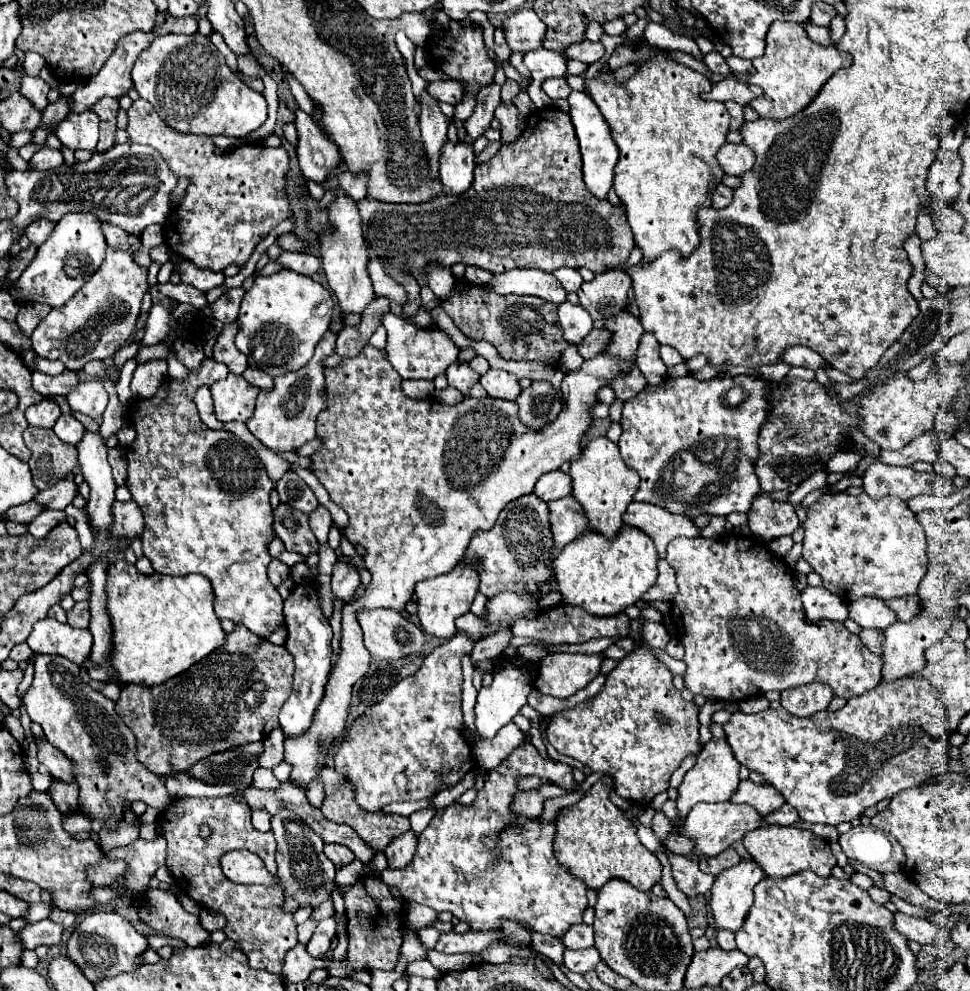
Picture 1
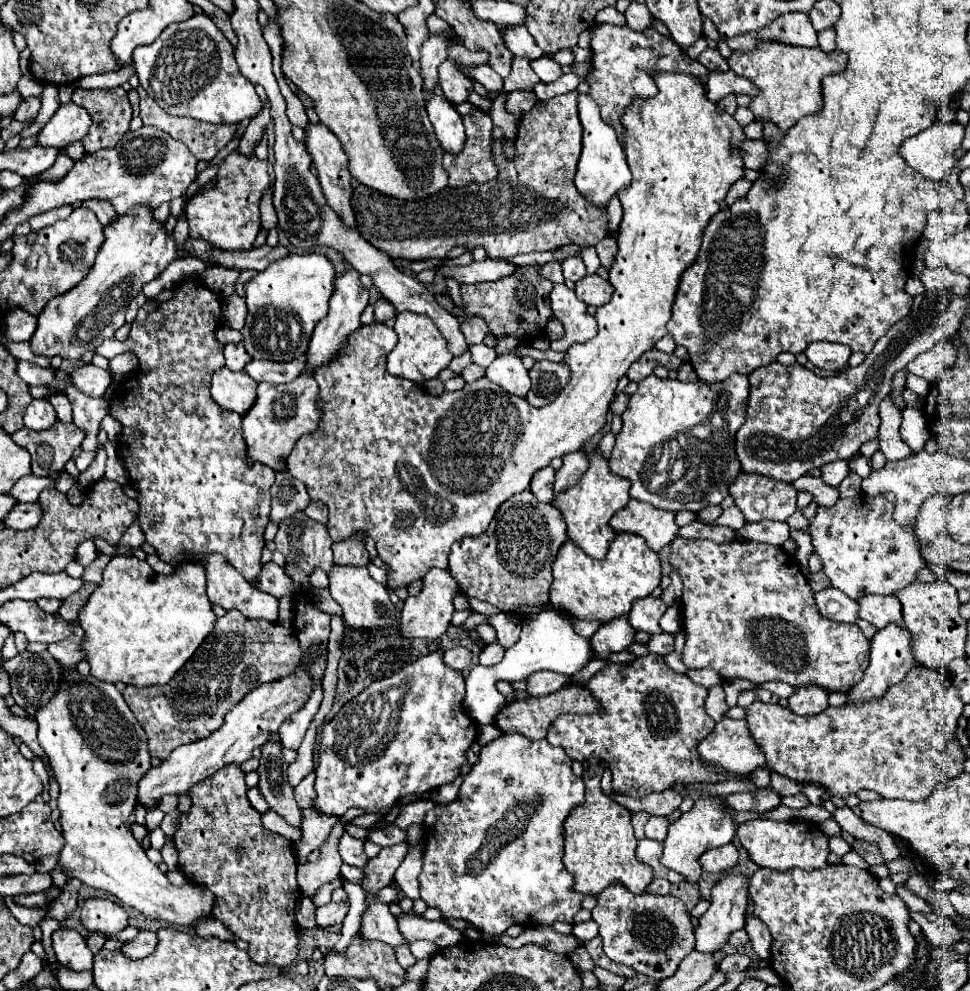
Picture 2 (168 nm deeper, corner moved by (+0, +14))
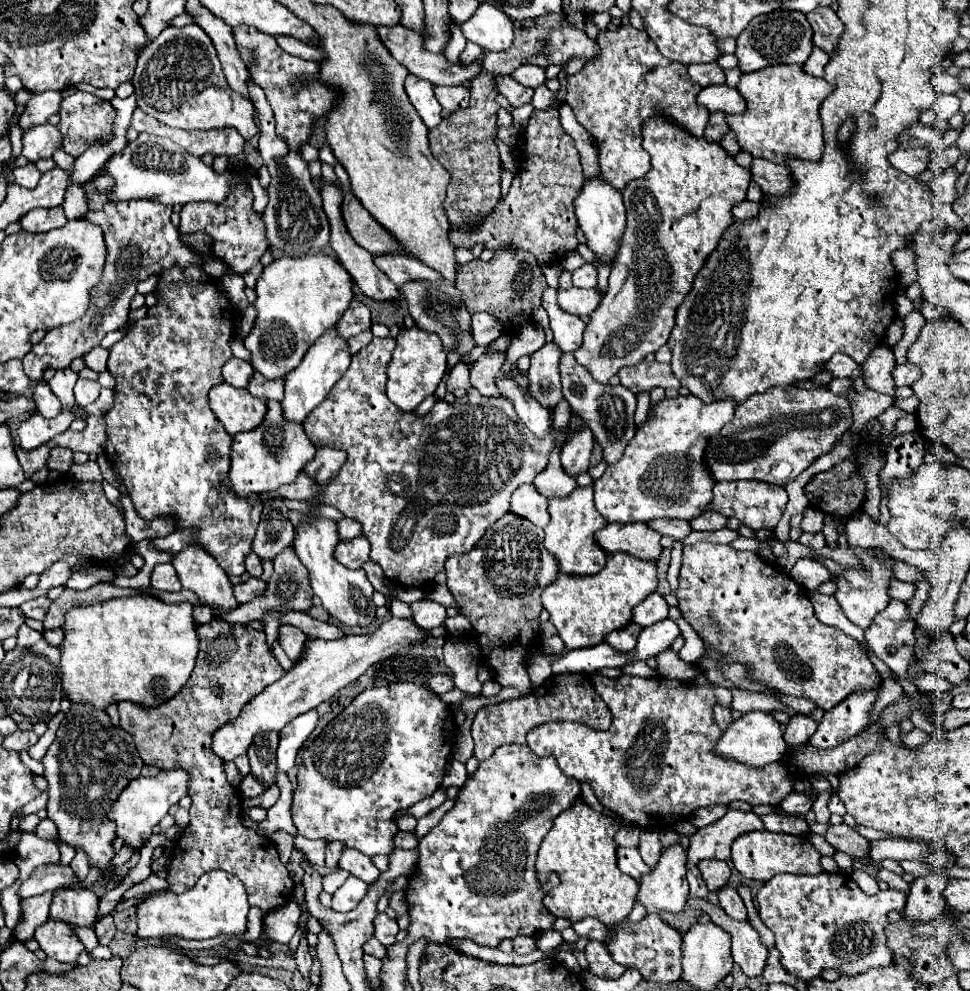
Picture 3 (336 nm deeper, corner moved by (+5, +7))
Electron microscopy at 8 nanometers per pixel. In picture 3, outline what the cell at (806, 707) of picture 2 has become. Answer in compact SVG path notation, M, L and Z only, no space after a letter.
M795 714L791 716L787 728L785 728L785 742L789 748L795 748L803 742L807 742L817 730L817 722L809 714Z

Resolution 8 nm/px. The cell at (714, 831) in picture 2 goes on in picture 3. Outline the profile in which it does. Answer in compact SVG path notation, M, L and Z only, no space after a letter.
M671 844L661 852L655 870L639 882L637 900L647 906L647 912L679 912L689 896L687 882L687 848Z

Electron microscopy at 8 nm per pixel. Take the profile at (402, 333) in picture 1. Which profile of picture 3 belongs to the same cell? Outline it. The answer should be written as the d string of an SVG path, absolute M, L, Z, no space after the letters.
M419 326L401 328L397 336L397 348L393 350L393 358L387 366L387 396L393 404L403 410L415 410L421 400L435 392L447 368L447 352L443 350L443 342L435 332L421 330Z

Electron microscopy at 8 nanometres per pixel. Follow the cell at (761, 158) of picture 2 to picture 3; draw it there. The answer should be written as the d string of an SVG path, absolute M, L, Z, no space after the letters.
M753 158L751 178L761 186L765 194L773 194L773 196L789 194L789 190L793 188L789 170L783 164L775 164L761 158Z

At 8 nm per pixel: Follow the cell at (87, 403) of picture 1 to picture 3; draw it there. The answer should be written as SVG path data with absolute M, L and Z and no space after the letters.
M79 378L75 384L75 400L79 400L79 406L89 406L97 400L99 390L101 390L101 384L97 380Z

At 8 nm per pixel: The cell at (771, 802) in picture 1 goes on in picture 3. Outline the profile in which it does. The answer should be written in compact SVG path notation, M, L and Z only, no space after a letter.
M729 810L721 820L715 824L709 824L705 828L699 828L691 836L691 846L689 846L689 886L691 894L695 898L707 898L709 890L703 880L699 880L699 872L695 872L695 866L699 860L714 856L718 860L731 859L731 844L737 836L751 832L751 830L763 830L763 822L757 814L753 812L739 812L739 810Z

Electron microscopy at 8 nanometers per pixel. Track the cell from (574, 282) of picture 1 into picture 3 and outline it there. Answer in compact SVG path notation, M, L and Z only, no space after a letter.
M585 264L573 272L573 286L577 288L593 288L597 286L597 270L593 264Z

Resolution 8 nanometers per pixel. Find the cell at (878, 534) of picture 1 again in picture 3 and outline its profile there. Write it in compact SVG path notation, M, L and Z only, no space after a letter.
M849 546L847 548L859 556L859 568L855 566L847 566L843 568L843 574L835 576L833 580L837 582L837 590L835 590L835 598L841 606L841 610L845 612L845 616L849 620L853 620L853 624L859 624L859 628L867 628L873 620L875 614L879 614L885 604L889 602L889 584L895 578L893 576L893 564L889 560L881 560L879 554L885 554L885 550L881 548L857 548L857 546Z

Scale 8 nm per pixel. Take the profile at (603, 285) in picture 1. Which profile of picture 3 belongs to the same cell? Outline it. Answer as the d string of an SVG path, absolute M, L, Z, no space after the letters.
M569 288L569 290L559 290L559 306L575 316L589 316L603 298L603 290L601 288Z

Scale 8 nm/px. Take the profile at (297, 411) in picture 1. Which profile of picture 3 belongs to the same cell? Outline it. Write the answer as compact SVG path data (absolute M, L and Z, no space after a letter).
M267 400L267 414L263 422L249 430L239 432L233 436L233 452L231 452L231 470L229 470L229 484L235 488L239 496L247 494L265 494L275 492L285 484L295 482L299 470L313 460L315 446L305 436L303 426L297 422L289 422L283 416L283 408L275 400Z

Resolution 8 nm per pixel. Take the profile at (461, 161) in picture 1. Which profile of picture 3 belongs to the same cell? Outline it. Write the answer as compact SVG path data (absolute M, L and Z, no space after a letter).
M409 74L405 80L405 92L427 128L437 128L439 122L443 122L441 104L435 100L431 82Z

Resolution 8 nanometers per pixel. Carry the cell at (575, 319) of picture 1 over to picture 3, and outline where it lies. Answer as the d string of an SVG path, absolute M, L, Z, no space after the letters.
M547 288L543 292L543 308L549 314L551 330L553 330L553 342L563 352L575 352L583 342L585 322L579 316L567 314L557 306L557 290Z

